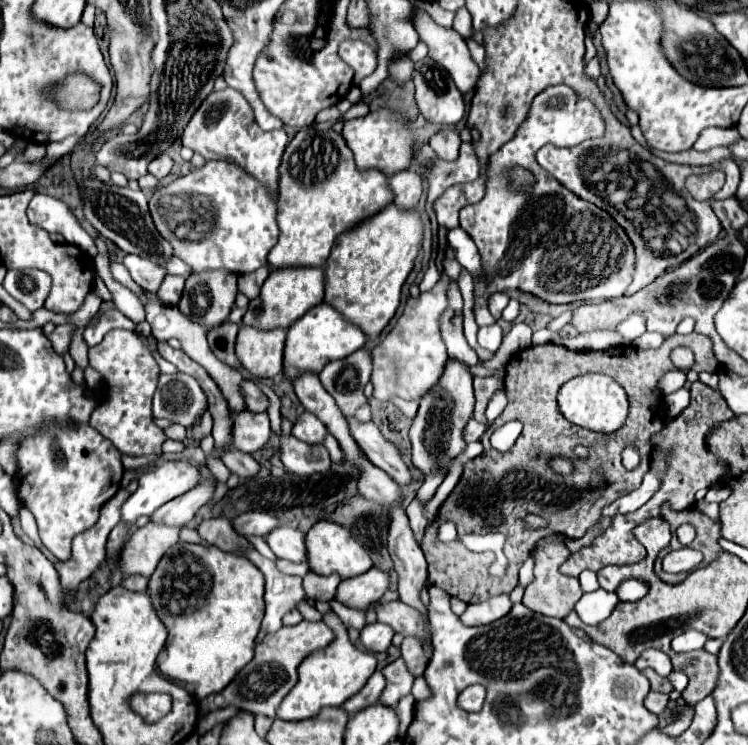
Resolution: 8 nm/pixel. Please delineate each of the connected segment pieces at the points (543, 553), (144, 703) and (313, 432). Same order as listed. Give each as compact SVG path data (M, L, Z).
M549 543L546 548L536 552L536 566L534 566L534 582L526 588L522 602L534 610L540 612L544 616L552 616L552 618L564 618L574 604L580 600L582 596L582 588L580 588L580 580L572 578L572 576L564 576L560 573L559 566L570 556L571 552L567 550L566 545L561 543Z
M134 694L130 698L130 708L148 724L154 724L172 710L172 698L168 694Z
M304 412L294 422L292 436L306 444L322 444L324 436L326 436L326 426L312 412Z

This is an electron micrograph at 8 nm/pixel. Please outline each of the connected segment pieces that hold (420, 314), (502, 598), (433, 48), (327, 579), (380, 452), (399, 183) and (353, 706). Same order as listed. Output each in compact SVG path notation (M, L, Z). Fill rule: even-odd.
M443 272L438 284L430 292L424 292L418 298L410 298L396 326L372 350L372 396L376 400L384 402L392 396L400 396L404 400L420 400L440 382L448 362L446 346L440 336L440 316L448 308L449 281L449 276Z
M498 594L492 596L484 602L476 602L476 604L468 604L466 612L460 616L460 620L466 626L480 626L480 624L490 624L502 616L508 614L508 610L512 608L510 596L508 594Z
M414 8L414 28L428 46L428 58L442 64L464 94L474 90L480 70L474 64L464 38L456 30L436 24L424 8Z
M308 572L304 576L304 590L306 596L312 600L332 600L336 598L336 588L342 582L342 578L338 578L338 574L330 574L330 576L320 576L314 572Z
M344 416L350 428L352 438L358 442L360 450L370 458L370 462L378 468L382 468L392 480L396 480L400 486L410 484L410 472L404 464L400 452L396 446L390 446L380 434L380 430L372 422L360 422L356 416Z
M412 168L396 172L390 178L390 188L394 192L394 204L400 208L414 208L422 196L422 178L414 174Z
M376 670L370 676L370 680L366 682L366 686L354 698L350 698L350 702L346 702L342 708L352 716L354 712L358 712L358 710L362 710L362 708L372 706L374 702L378 702L378 698L384 692L384 688L386 688L386 678L384 678L384 674L380 670Z

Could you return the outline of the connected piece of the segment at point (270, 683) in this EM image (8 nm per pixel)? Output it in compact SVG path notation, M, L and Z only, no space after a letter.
M302 620L296 626L284 626L282 630L274 632L274 634L266 634L262 644L256 646L256 654L252 658L252 662L248 662L238 676L234 678L234 682L230 682L230 686L226 686L222 692L218 692L218 696L208 696L204 698L198 708L202 714L226 708L230 704L234 704L240 710L248 710L252 714L262 714L270 720L276 718L276 710L280 706L280 702L284 700L284 696L296 686L298 682L298 666L300 662L310 656L312 652L328 646L334 640L334 632L320 620L320 622L308 622Z

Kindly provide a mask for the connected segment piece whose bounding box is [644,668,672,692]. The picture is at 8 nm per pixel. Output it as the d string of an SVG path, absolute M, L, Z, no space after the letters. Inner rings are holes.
M646 668L644 676L652 682L652 690L656 690L656 692L670 692L672 690L672 684L666 678L660 678L652 668Z

